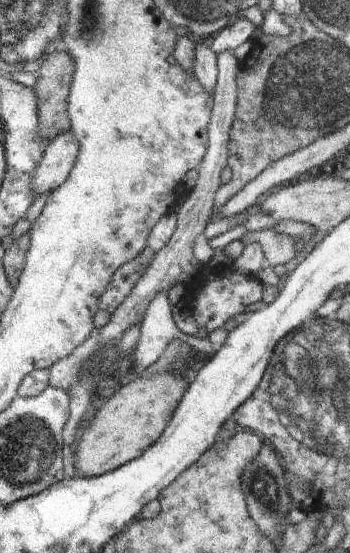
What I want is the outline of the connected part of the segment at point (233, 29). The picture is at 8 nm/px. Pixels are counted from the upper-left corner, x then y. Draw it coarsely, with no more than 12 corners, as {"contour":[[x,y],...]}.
{"contour":[[250,20],[225,26],[214,36],[210,50],[242,52],[255,26]]}

